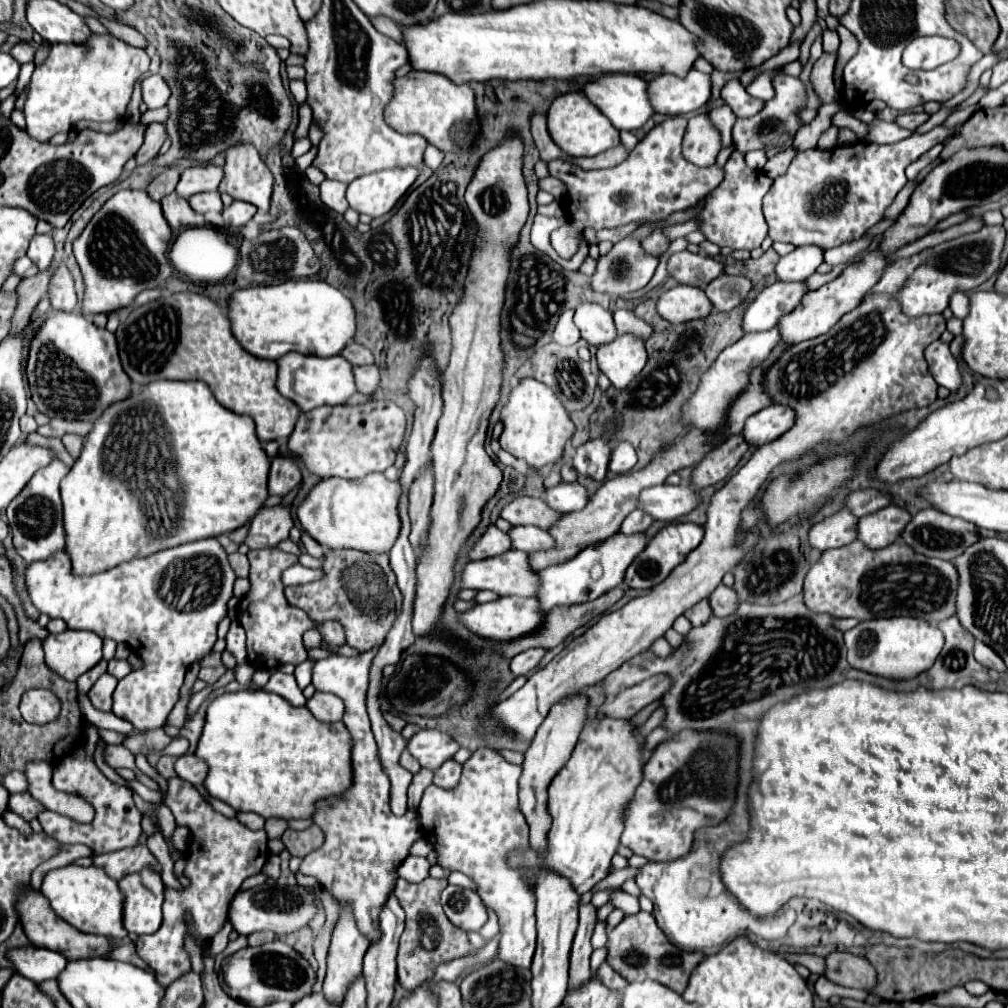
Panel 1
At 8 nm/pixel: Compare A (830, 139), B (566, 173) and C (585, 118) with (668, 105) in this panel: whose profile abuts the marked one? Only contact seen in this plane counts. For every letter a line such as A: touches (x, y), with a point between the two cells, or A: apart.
A: apart
B: touches (677, 115)
C: apart

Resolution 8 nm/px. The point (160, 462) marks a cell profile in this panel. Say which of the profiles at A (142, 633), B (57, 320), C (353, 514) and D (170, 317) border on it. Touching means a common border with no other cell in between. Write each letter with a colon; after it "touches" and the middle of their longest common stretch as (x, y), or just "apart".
A: touches (131, 559)
B: touches (110, 404)
C: apart
D: touches (215, 398)

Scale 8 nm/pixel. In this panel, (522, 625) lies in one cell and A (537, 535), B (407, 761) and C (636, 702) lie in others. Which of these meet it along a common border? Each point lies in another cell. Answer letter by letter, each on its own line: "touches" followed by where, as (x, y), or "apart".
A: apart
B: apart
C: apart

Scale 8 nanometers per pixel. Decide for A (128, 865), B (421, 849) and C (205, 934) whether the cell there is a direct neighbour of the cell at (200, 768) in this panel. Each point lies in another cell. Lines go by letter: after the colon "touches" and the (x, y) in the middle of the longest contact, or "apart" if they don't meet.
A: apart
B: apart
C: touches (185, 780)

